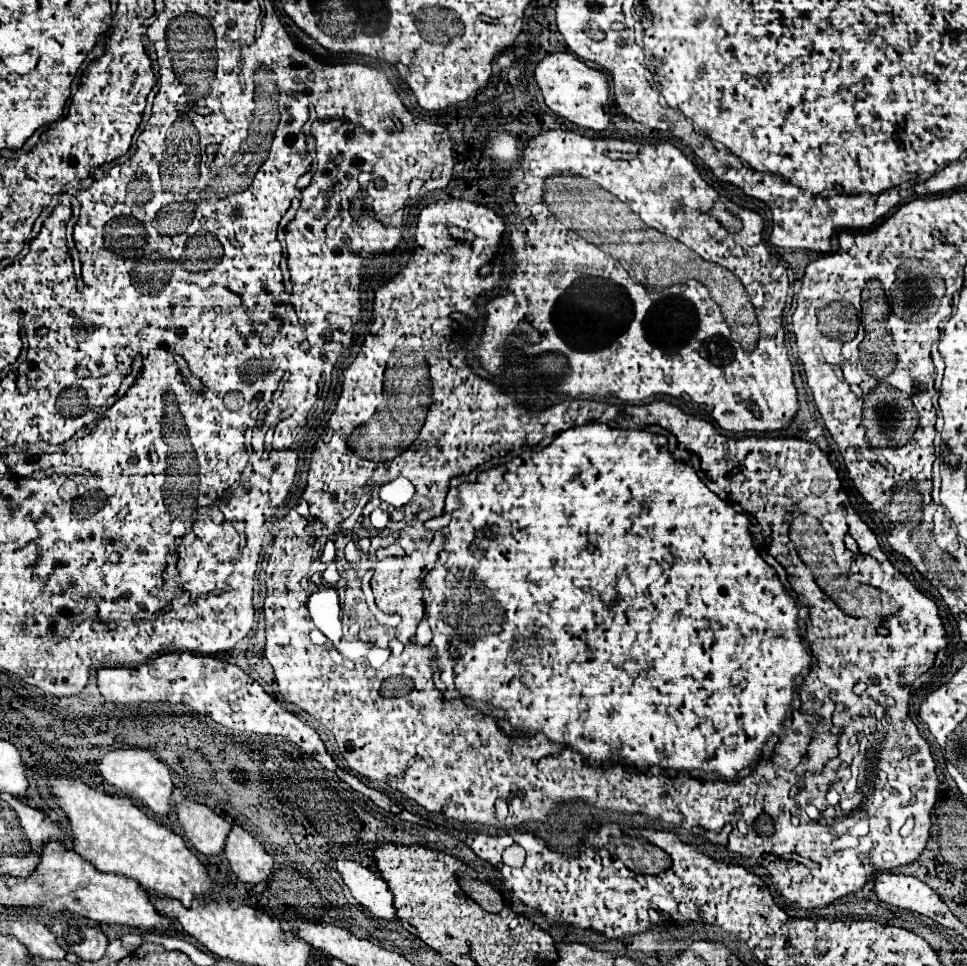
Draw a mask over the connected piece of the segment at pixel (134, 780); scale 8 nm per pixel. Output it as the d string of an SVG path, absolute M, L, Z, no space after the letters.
M114 750L114 752L104 754L98 766L100 766L104 780L108 780L120 792L142 800L156 814L168 814L170 792L172 792L174 784L172 784L168 768L158 758L154 758L152 752L148 752L148 750Z

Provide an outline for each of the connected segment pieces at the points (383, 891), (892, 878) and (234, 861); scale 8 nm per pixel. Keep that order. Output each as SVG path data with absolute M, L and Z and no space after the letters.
M334 858L334 864L358 904L362 904L366 910L370 910L378 918L396 920L394 908L392 908L392 918L390 918L390 910L386 910L386 904L392 904L392 894L388 892L388 886L380 876L344 858Z
M880 872L874 880L874 894L878 896L878 900L898 906L898 908L942 910L940 896L930 886L926 886L914 876Z
M232 826L224 854L234 870L234 874L248 884L264 882L272 874L272 858L266 854L262 844L254 840L244 828Z

